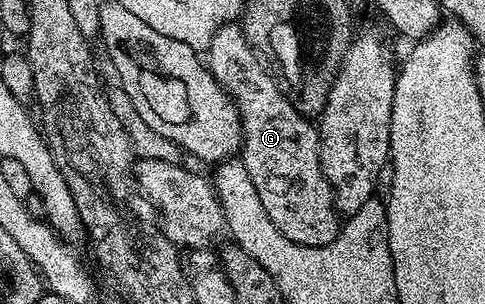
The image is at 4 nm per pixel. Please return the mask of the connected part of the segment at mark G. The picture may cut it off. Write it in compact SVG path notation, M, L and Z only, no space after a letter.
M226 22L211 38L207 49L207 67L209 73L217 79L226 96L237 105L237 115L241 121L240 163L245 166L245 173L255 186L255 194L259 194L259 202L263 202L263 210L267 210L267 218L275 222L275 226L288 240L302 244L308 248L324 248L333 243L339 231L339 220L333 213L335 193L321 172L321 160L317 156L319 132L308 124L302 113L296 112L293 103L281 91L281 85L274 73L265 68L262 57L258 55L252 44L245 38L245 31L240 23Z

